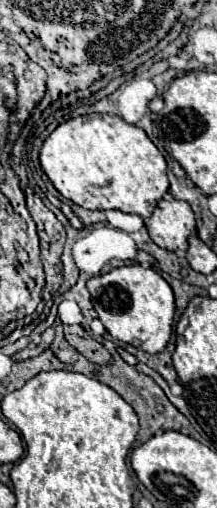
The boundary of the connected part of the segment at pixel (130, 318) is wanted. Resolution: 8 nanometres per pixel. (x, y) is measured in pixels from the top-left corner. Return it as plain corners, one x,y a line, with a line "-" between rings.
141,264
121,266
107,274
93,276
87,282
87,288
91,292
97,316
113,338
141,348
149,354
165,350
167,342
171,340
175,298
171,286
161,278
161,274
157,274
153,268
143,268

